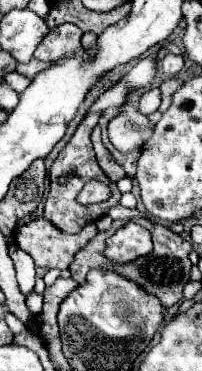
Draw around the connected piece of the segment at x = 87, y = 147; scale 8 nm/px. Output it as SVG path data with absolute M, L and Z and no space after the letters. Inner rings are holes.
M88 112L84 116L84 120L78 124L74 136L64 146L64 150L58 154L58 158L54 160L54 164L50 168L50 192L48 192L46 206L44 206L44 218L48 222L52 222L56 228L60 228L62 232L68 232L68 234L76 234L76 232L80 232L84 228L84 224L88 220L98 220L100 216L104 216L108 212L108 208L112 208L112 206L116 206L120 202L120 196L122 196L120 190L116 188L116 184L110 182L108 176L104 174L104 170L96 164L94 148L92 148L92 142L90 142L90 132L98 124L98 118L100 116L102 116L102 112ZM88 180L100 180L100 182L108 184L110 190L112 190L110 200L106 200L102 204L92 204L92 206L78 204L76 202L76 196L78 196L78 192L82 190L82 186Z

